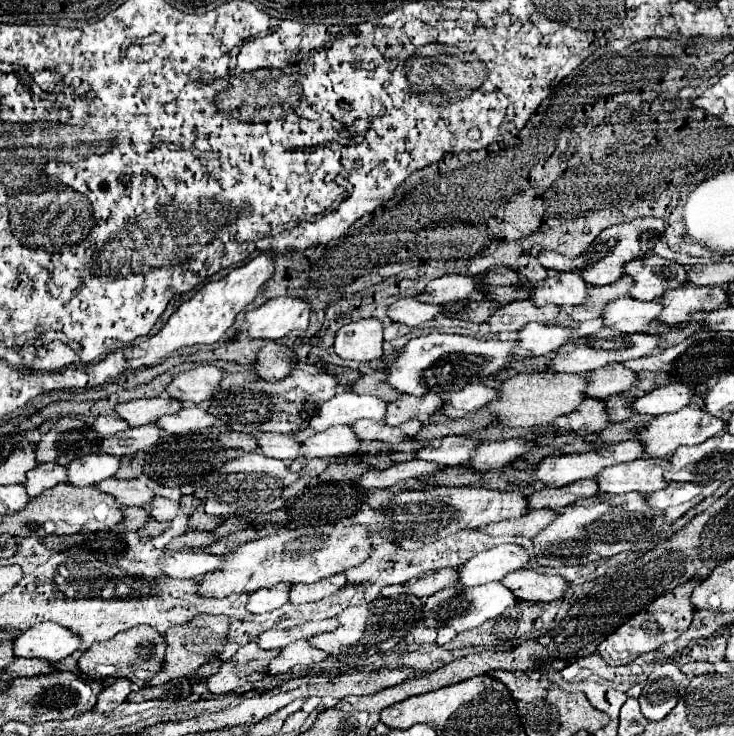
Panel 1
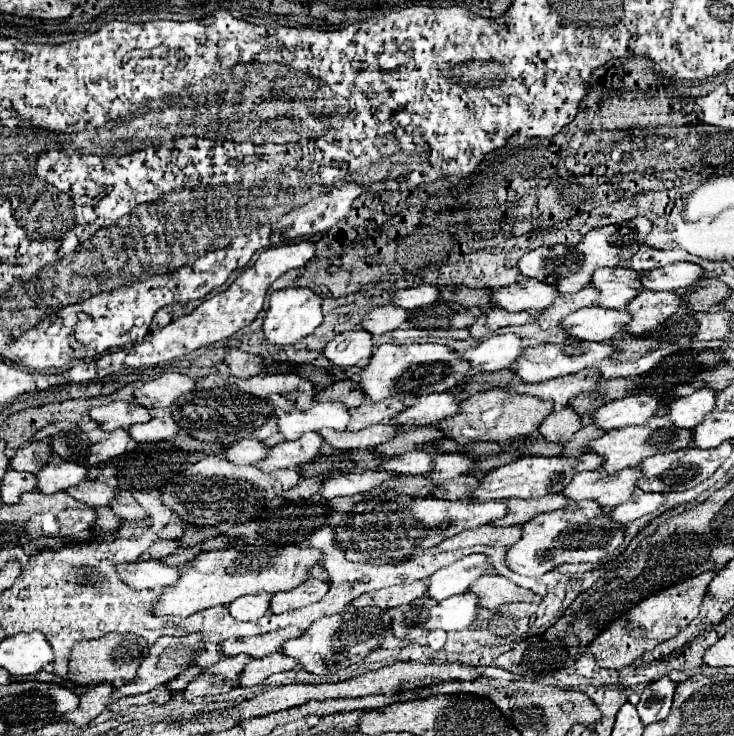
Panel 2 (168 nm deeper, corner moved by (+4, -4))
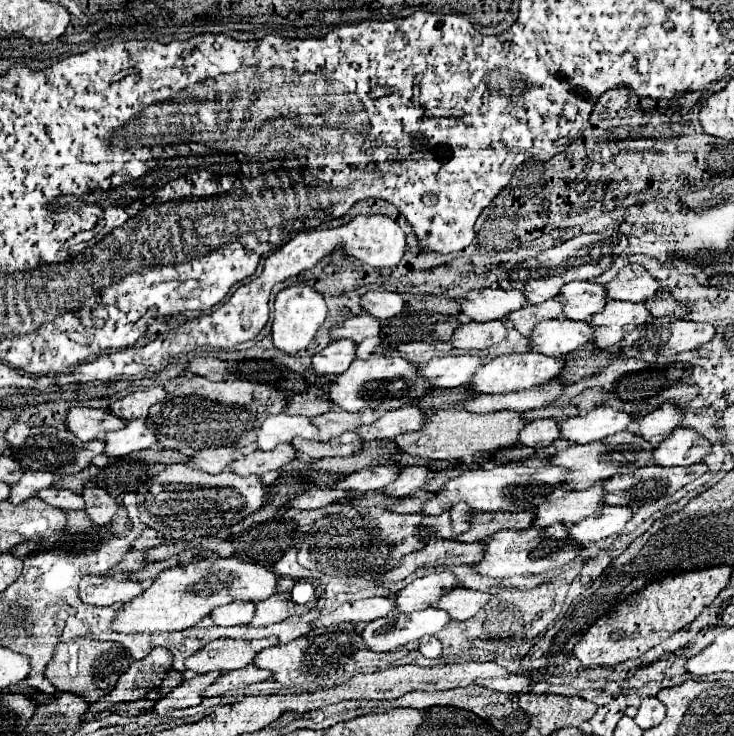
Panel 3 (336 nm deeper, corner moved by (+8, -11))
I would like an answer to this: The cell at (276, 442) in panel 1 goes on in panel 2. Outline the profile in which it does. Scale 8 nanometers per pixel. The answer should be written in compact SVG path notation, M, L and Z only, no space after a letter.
M240 440L228 446L224 458L228 458L234 464L258 464L266 458L268 452L268 446L260 440Z

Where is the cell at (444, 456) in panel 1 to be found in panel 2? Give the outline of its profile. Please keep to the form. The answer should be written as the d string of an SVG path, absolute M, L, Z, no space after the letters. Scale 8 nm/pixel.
M414 450L384 460L380 468L398 474L428 474L434 468L434 462L432 462L432 454L424 450Z

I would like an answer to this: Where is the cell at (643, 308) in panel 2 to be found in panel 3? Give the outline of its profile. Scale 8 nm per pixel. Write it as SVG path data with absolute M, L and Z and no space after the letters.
M608 301L604 309L590 319L590 327L594 329L592 343L598 349L606 349L610 345L618 345L622 337L634 327L652 319L644 303L628 303L628 301Z

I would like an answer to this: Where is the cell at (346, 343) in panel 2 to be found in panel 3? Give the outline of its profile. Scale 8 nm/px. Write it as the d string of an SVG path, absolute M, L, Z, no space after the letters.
M350 339L332 341L328 347L312 357L312 367L322 375L340 375L356 359L354 349L356 345Z

